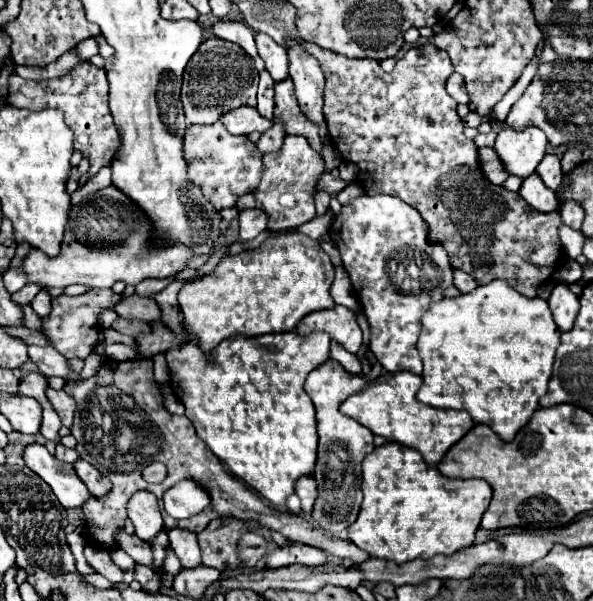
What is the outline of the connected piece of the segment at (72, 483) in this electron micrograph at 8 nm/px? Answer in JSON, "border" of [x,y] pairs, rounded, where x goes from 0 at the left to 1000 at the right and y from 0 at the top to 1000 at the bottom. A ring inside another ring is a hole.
{"border":[[[54,739],[40,749],[40,769],[51,782],[57,782],[94,822],[98,835],[118,849],[135,845],[155,829],[152,815],[132,795],[121,772],[98,769],[71,739]]]}

